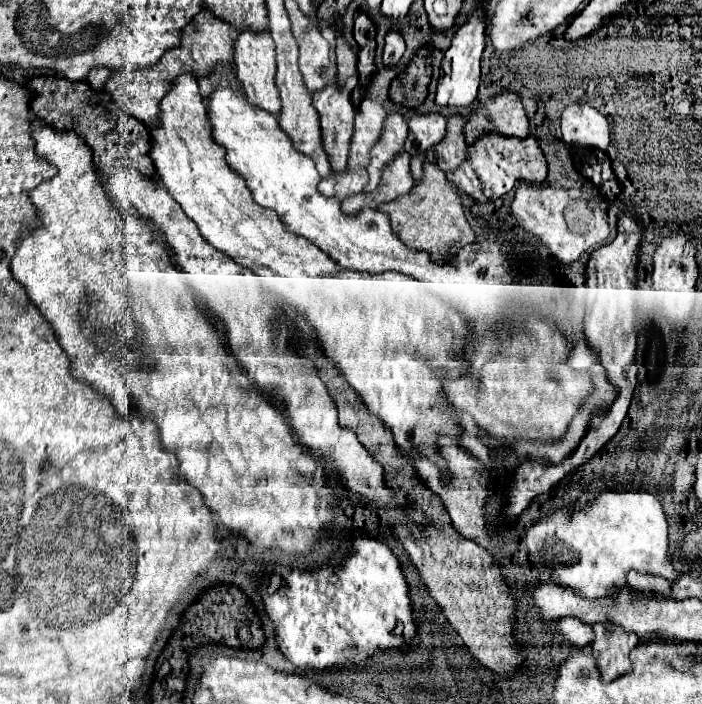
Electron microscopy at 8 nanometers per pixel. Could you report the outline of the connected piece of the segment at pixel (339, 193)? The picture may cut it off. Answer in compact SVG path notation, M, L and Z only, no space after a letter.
M344 170L344 172L331 172L320 181L318 190L325 196L334 196L342 200L344 196L362 192L368 184L366 170Z

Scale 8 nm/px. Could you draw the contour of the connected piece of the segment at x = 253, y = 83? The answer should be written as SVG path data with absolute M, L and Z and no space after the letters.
M242 30L240 36L234 42L234 62L236 62L236 78L240 80L240 84L244 86L246 98L248 102L252 100L252 104L256 108L264 108L266 112L280 116L280 96L276 90L276 82L274 82L274 74L276 74L276 62L274 62L274 42L268 36L268 30L264 32L252 32L252 30Z

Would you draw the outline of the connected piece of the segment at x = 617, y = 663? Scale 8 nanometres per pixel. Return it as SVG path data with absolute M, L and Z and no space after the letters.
M610 622L594 624L596 640L592 644L592 656L600 670L602 682L612 682L632 668L630 650L636 648L638 636L634 632L624 632L620 626Z

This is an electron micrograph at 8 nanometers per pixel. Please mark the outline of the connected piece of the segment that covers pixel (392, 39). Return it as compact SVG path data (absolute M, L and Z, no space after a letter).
M392 30L386 34L386 44L384 44L384 64L392 68L404 54L404 38L400 32Z

